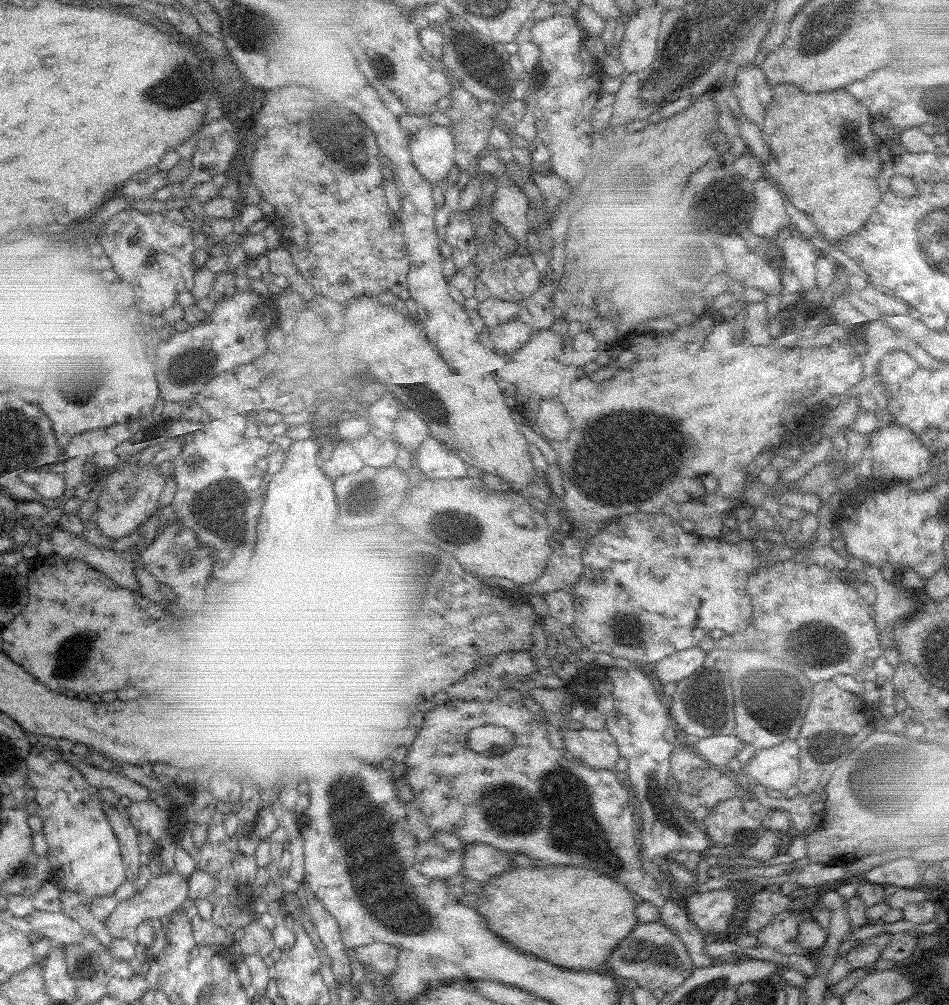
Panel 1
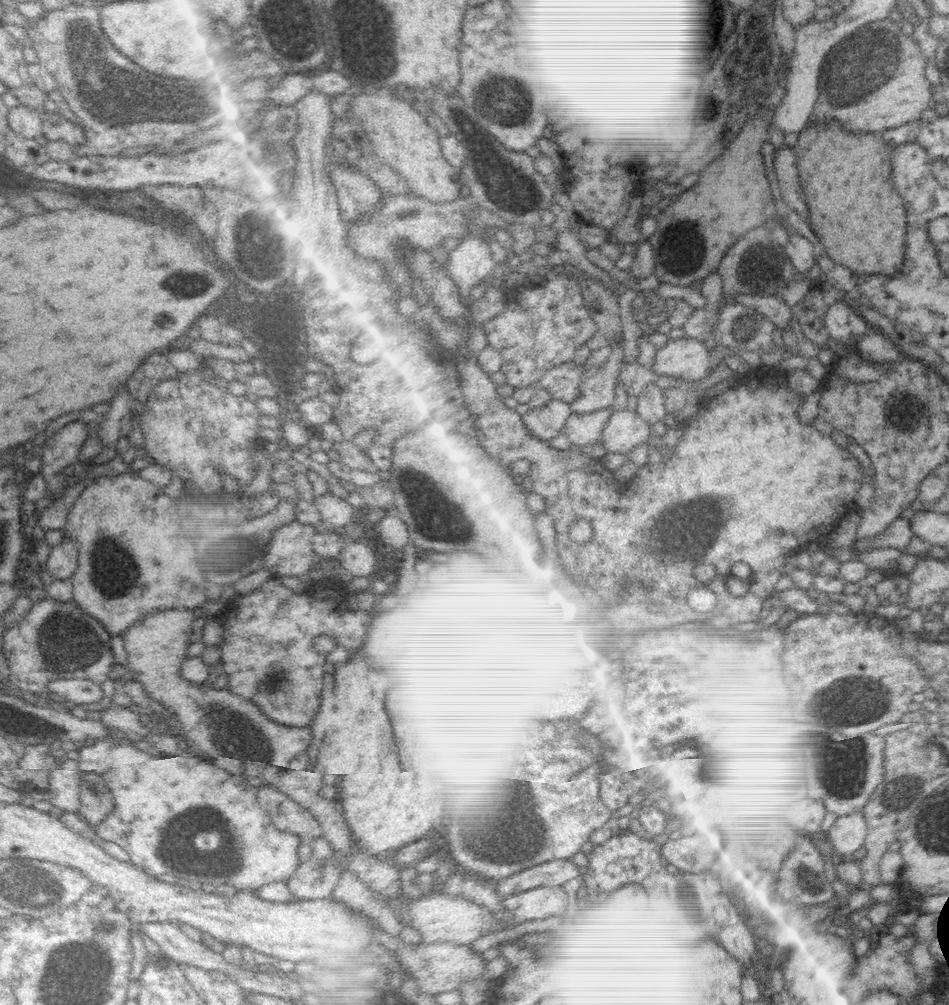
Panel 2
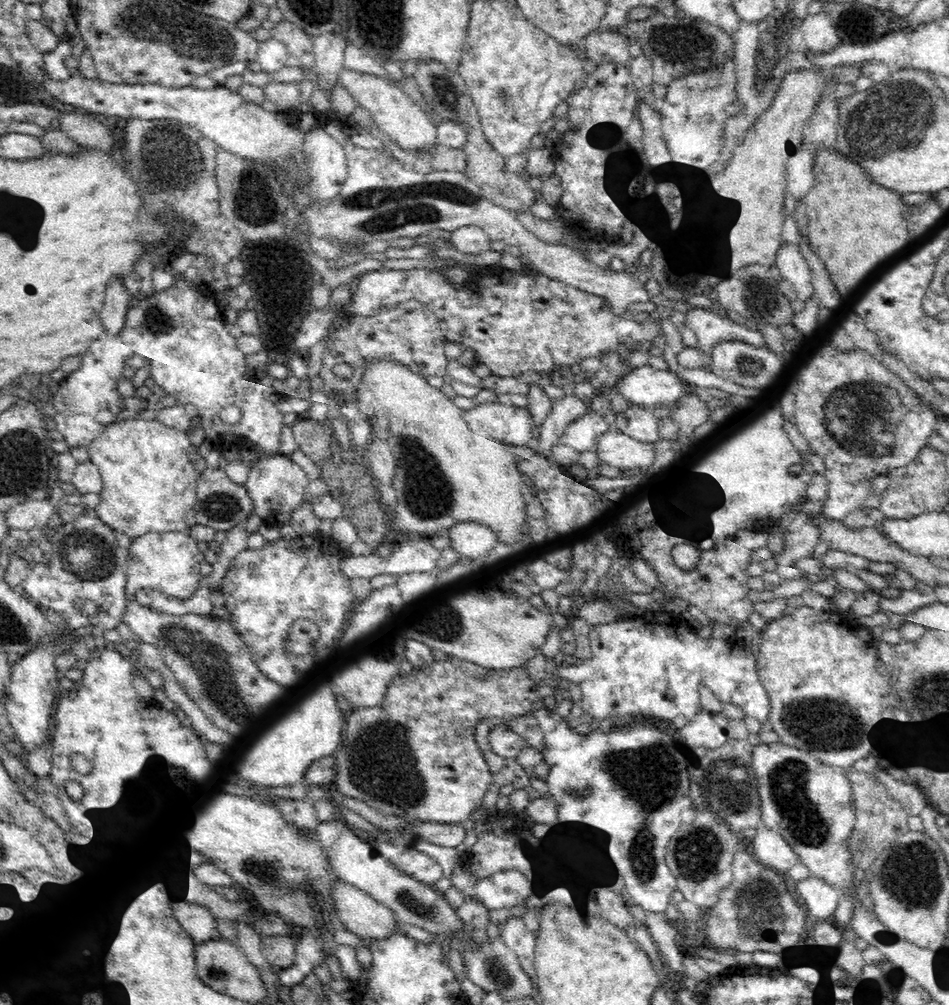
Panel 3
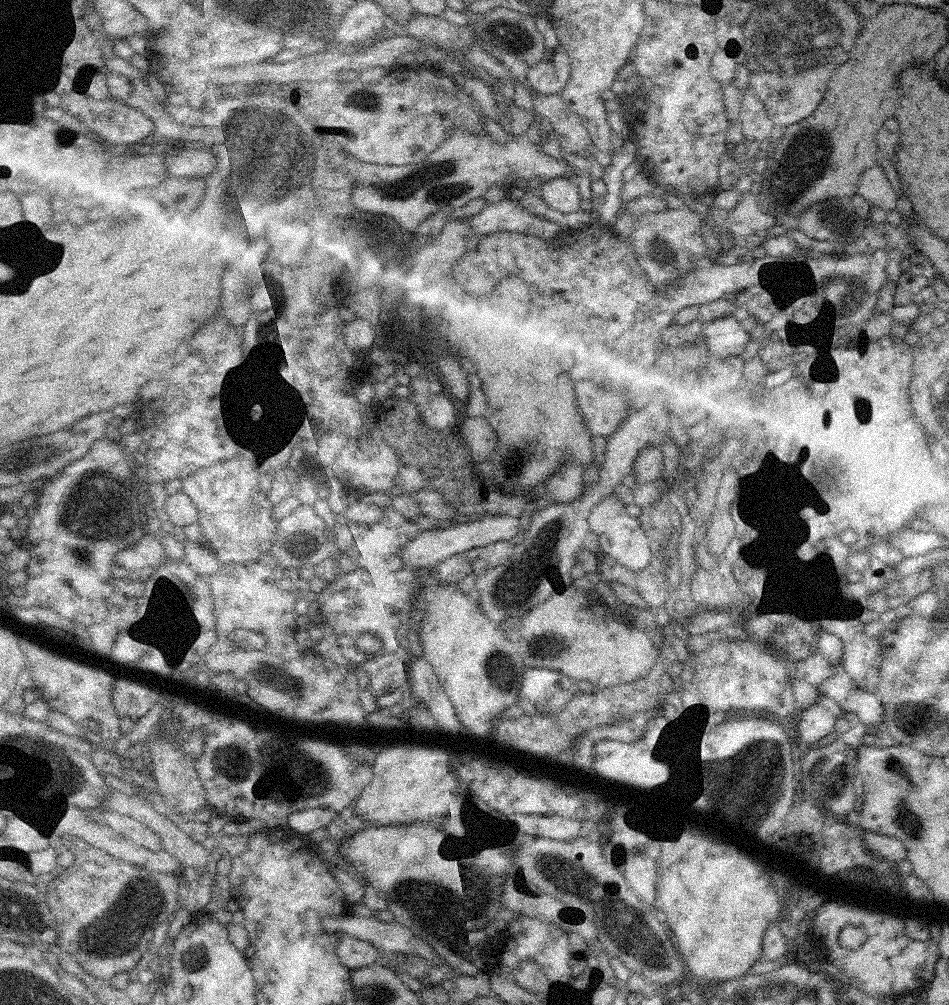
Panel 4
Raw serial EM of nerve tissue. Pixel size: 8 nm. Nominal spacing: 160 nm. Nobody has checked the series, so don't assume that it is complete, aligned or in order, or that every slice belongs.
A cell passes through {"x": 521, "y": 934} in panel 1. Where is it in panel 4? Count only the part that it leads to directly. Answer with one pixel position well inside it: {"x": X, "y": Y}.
{"x": 720, "y": 910}

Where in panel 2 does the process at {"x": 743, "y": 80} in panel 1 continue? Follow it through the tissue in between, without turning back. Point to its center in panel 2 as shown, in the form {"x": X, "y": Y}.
{"x": 786, "y": 162}

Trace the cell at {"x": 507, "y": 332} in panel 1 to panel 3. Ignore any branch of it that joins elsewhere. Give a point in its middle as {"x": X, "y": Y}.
{"x": 582, "y": 435}

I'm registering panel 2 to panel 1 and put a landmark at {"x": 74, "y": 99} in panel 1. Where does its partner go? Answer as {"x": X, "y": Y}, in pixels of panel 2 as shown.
{"x": 111, "y": 285}

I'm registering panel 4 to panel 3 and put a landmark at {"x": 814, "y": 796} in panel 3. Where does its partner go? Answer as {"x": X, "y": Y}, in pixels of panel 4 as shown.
{"x": 909, "y": 789}

